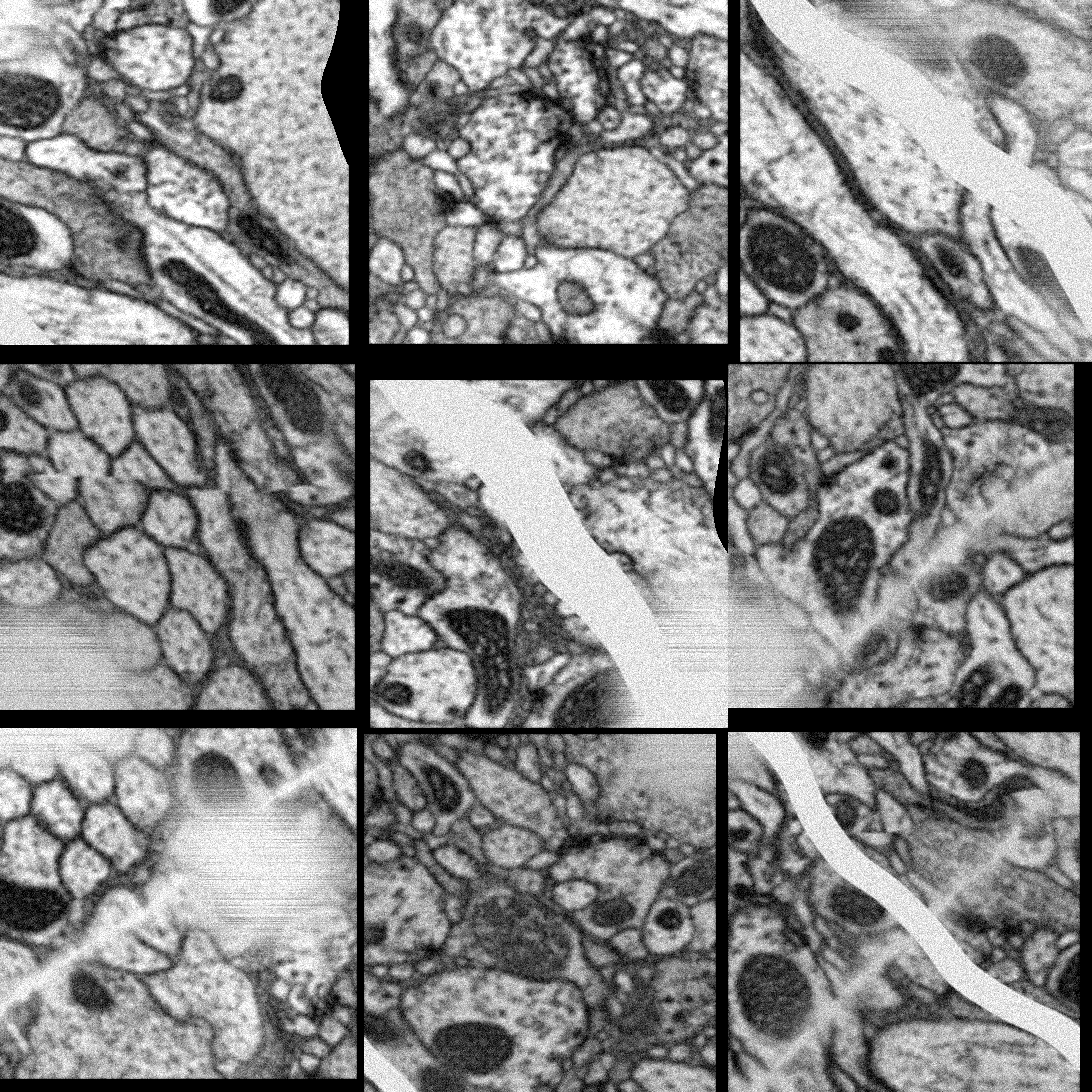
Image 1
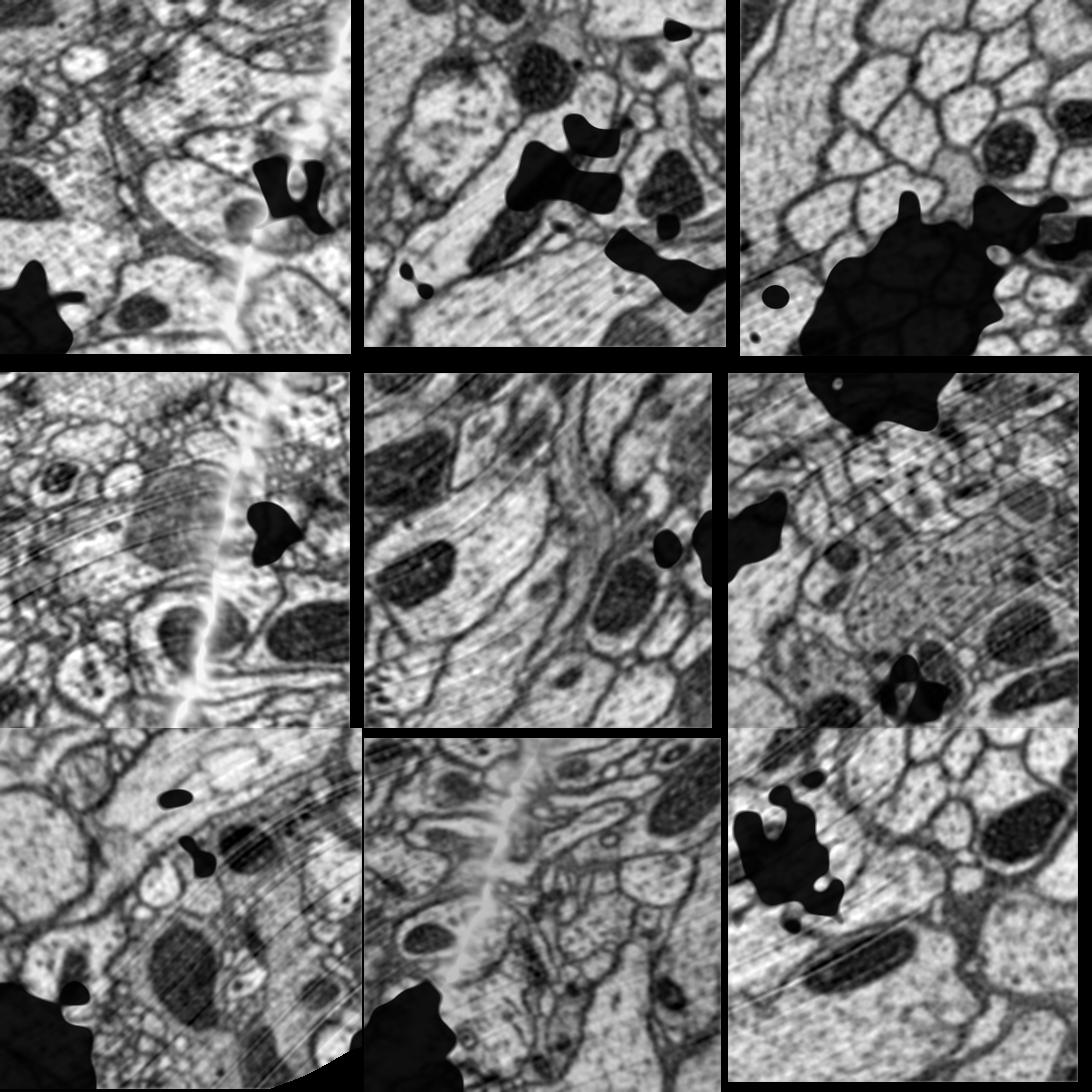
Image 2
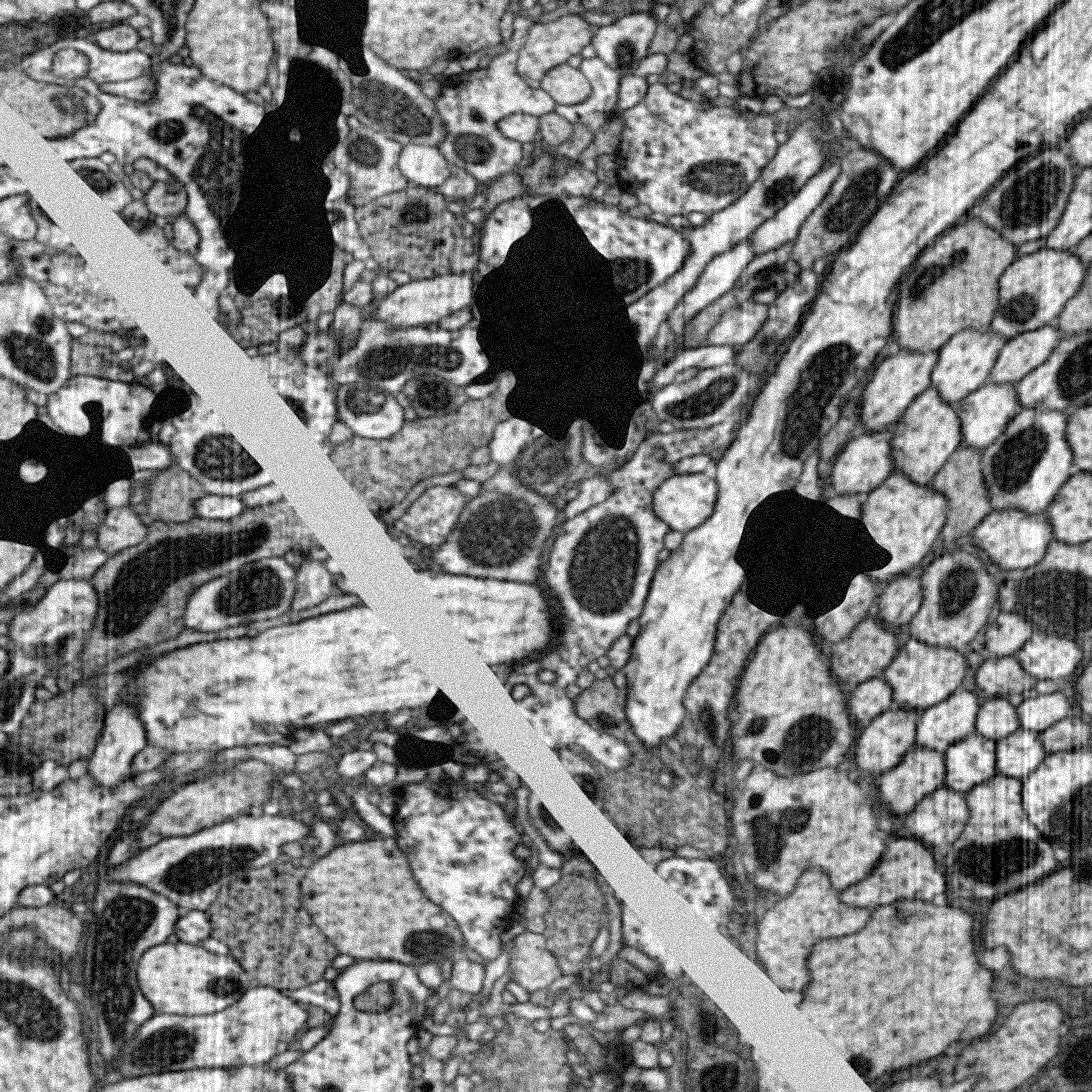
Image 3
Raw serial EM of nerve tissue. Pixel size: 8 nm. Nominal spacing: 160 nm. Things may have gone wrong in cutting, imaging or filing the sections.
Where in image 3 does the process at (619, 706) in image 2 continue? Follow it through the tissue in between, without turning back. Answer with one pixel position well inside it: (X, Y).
(1033, 292)

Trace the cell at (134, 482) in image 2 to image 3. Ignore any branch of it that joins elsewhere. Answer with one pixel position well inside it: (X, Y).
(521, 127)

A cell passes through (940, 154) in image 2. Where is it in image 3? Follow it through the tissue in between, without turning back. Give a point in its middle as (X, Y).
(960, 479)

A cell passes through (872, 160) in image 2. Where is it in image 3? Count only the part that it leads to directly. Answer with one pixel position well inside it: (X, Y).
(863, 464)

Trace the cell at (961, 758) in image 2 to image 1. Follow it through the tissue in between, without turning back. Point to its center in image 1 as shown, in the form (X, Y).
(55, 808)

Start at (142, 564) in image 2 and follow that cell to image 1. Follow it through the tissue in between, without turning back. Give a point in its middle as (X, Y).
(508, 930)

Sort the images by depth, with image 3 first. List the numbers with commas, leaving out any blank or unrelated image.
3, 1, 2

